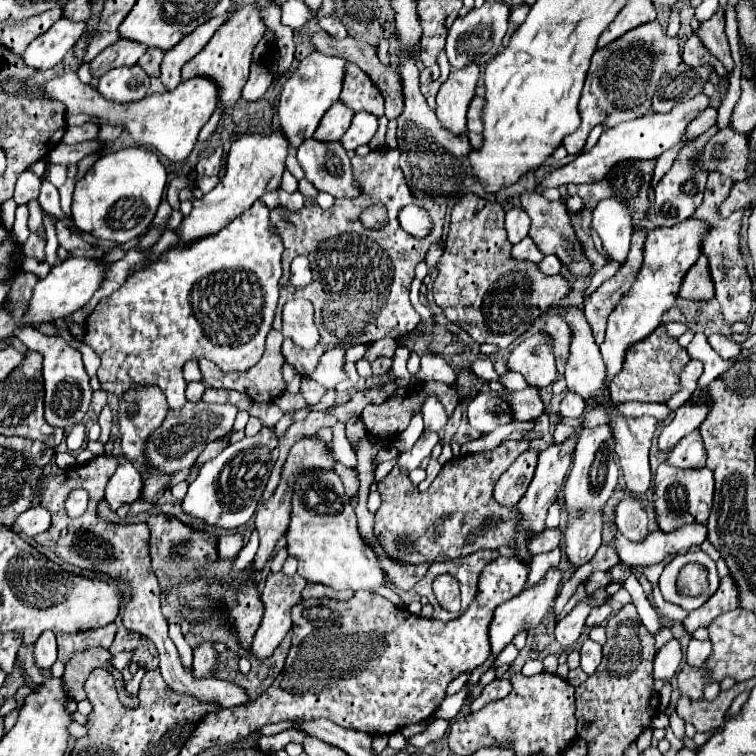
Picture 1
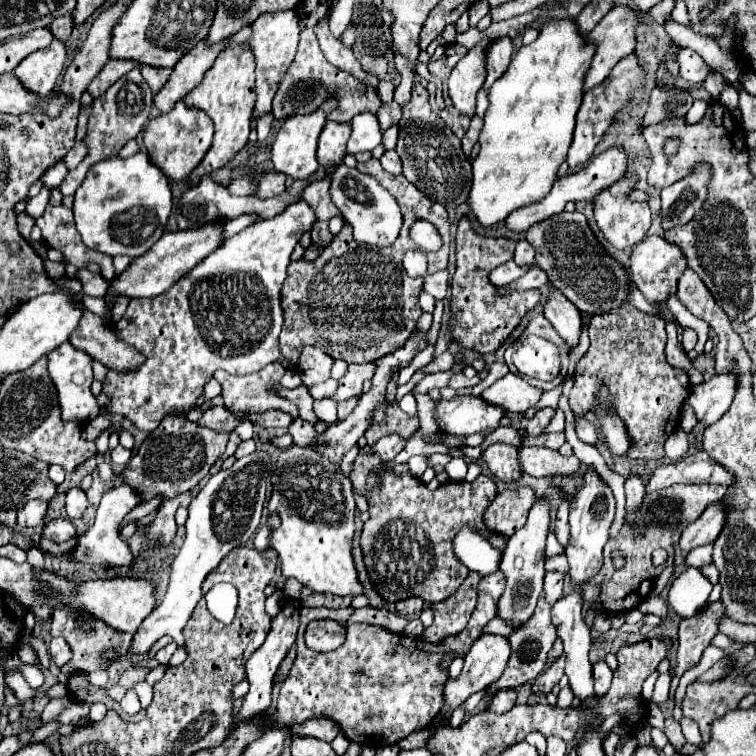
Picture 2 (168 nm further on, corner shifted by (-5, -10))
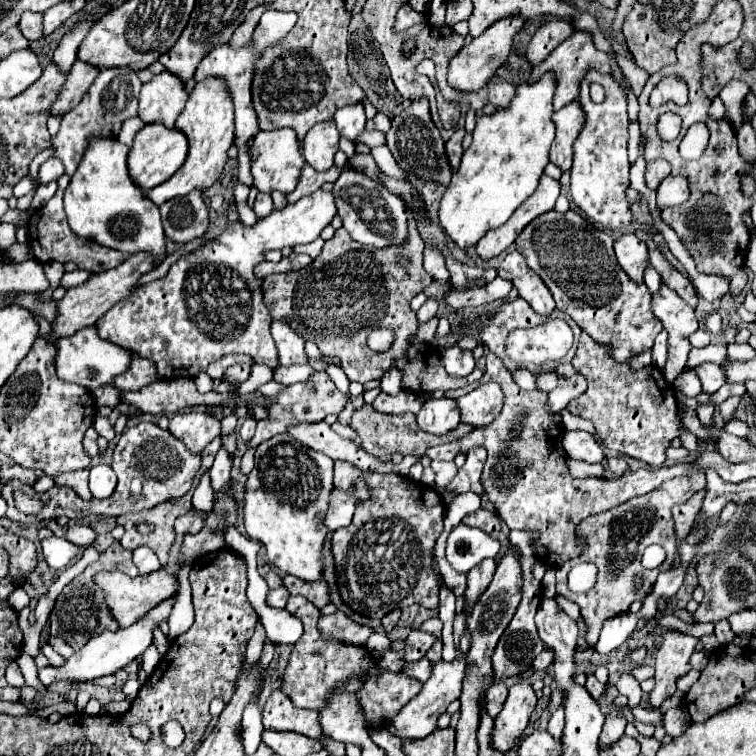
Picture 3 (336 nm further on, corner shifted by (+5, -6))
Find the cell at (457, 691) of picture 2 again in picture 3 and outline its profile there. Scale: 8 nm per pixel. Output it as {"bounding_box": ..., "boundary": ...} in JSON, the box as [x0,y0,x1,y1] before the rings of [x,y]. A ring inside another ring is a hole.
{"bounding_box":[388,654,468,740],"boundary":[[[460,654],[458,658],[454,658],[452,662],[444,662],[440,660],[438,664],[434,664],[434,670],[432,670],[432,676],[424,682],[420,694],[416,698],[412,698],[402,710],[400,714],[392,720],[392,724],[388,726],[388,730],[392,734],[396,734],[398,738],[406,738],[406,740],[416,740],[416,738],[424,738],[428,736],[434,728],[436,728],[436,722],[438,722],[438,716],[446,712],[448,704],[456,698],[460,698],[460,692],[462,692],[462,678],[466,676],[466,670],[468,670],[468,662],[466,662],[466,654]]]}

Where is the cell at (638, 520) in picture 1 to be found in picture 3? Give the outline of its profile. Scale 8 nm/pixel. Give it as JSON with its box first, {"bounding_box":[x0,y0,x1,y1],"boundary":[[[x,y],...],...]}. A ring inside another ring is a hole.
{"bounding_box":[608,456,630,476],"boundary":[[[614,456],[614,458],[610,458],[608,460],[608,468],[610,468],[610,472],[612,474],[616,474],[616,476],[622,476],[622,474],[626,474],[630,468],[628,468],[628,464],[626,464],[626,460],[624,458],[620,458],[620,456]]]}

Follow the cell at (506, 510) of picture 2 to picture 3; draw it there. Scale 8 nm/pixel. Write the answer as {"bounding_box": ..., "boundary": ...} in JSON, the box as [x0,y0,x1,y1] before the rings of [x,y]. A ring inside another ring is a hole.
{"bounding_box":[462,508,502,536],"boundary":[[[484,508],[464,516],[462,522],[468,524],[468,526],[476,526],[476,528],[484,530],[490,536],[498,536],[500,526],[502,526],[502,520],[498,518],[498,512],[496,510],[484,510]]]}

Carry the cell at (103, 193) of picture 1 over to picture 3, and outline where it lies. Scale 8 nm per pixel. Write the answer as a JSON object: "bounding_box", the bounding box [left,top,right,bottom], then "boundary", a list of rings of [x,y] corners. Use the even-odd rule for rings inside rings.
{"bounding_box":[64,138,166,262],"boundary":[[[94,138],[86,150],[78,170],[70,178],[64,190],[64,210],[68,224],[80,238],[90,238],[100,246],[120,252],[146,250],[158,256],[158,262],[166,258],[166,240],[160,222],[160,212],[150,198],[144,196],[142,188],[134,184],[128,172],[128,146],[114,138]]]}

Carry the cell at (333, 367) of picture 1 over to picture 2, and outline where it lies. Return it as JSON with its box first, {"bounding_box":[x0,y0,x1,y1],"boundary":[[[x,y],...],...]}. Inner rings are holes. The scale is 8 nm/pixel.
{"bounding_box":[296,346,332,386],"boundary":[[[304,346],[300,352],[300,360],[296,364],[296,370],[300,372],[302,384],[312,386],[318,382],[324,382],[330,378],[330,368],[332,368],[332,358],[314,346]]]}

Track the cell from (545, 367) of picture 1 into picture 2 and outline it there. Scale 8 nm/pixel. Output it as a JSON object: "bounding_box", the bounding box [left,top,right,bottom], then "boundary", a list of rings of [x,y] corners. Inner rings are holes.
{"bounding_box":[480,374,542,414],"boundary":[[[506,374],[504,378],[496,380],[488,390],[480,394],[484,402],[492,406],[500,406],[506,414],[510,412],[526,412],[532,408],[542,396],[540,388],[534,388],[524,382],[524,378],[516,374]]]}

